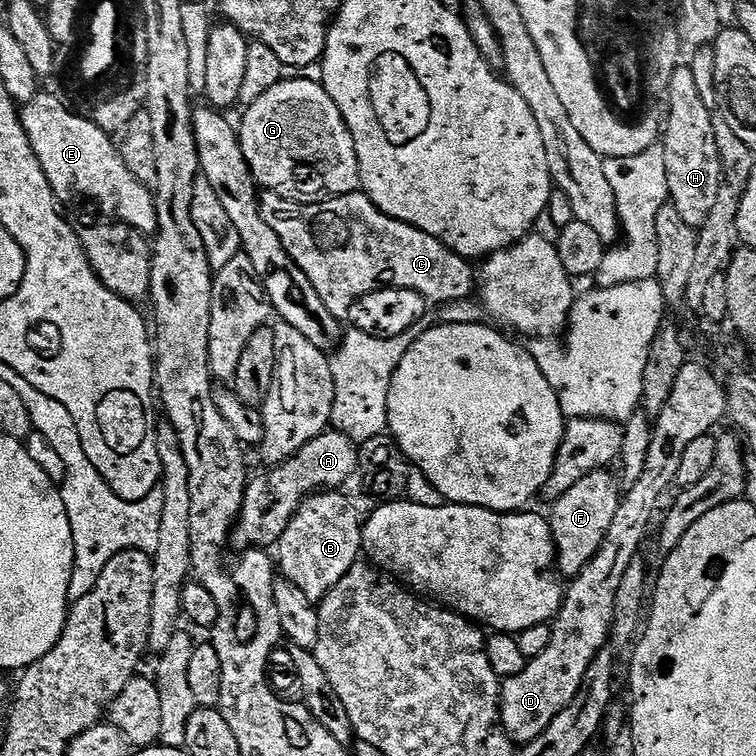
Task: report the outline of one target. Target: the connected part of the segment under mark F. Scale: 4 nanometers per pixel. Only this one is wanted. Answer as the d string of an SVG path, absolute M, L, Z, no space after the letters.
M601 470L588 474L551 505L552 538L558 553L558 568L565 577L568 575L568 578L575 578L579 575L598 554L607 531L610 530L622 497L622 488L620 490L616 485L616 480L610 472Z

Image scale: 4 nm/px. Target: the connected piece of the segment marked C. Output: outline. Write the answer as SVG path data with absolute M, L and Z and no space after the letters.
M265 191L261 195L261 212L266 224L278 234L285 250L291 254L292 260L310 278L326 308L339 320L347 319L352 304L358 299L384 288L418 291L435 305L458 302L477 293L480 276L471 261L451 251L425 231L390 218L363 191L315 202L283 199L276 192Z

